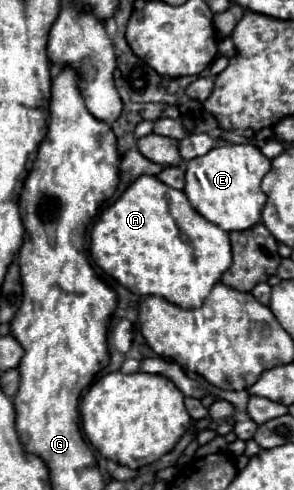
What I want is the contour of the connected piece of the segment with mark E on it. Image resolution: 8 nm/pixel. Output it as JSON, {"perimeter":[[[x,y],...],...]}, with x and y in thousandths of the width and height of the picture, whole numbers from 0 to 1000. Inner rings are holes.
{"perimeter":[[[854,294],[731,298],[697,318],[636,331],[622,392],[690,445],[738,457],[765,473],[840,469],[888,453],[888,429],[908,412],[908,400],[888,388],[888,367],[908,355],[908,343],[922,343],[922,327],[908,327]]]}

